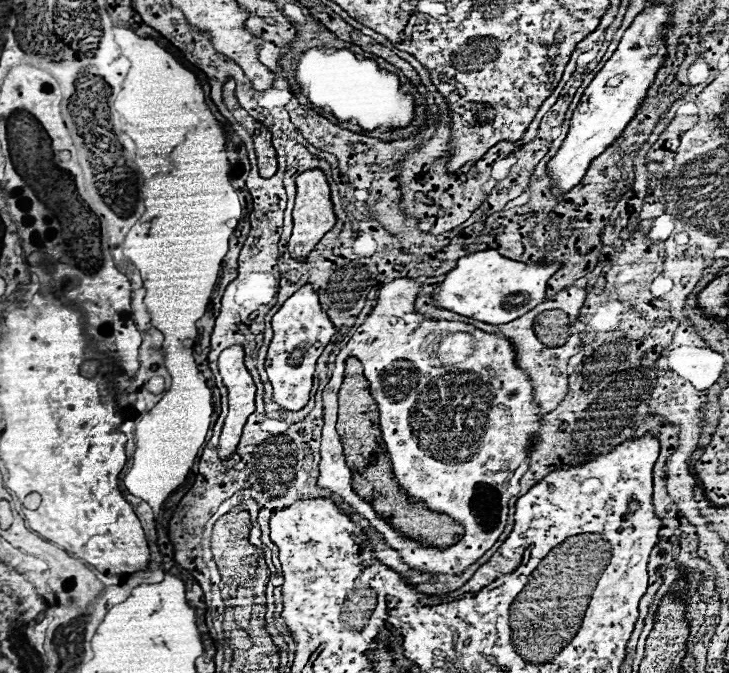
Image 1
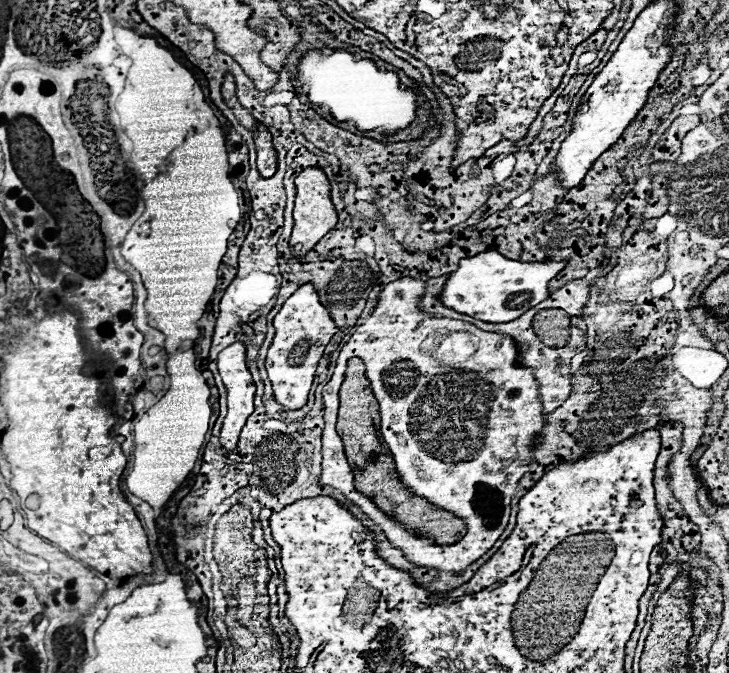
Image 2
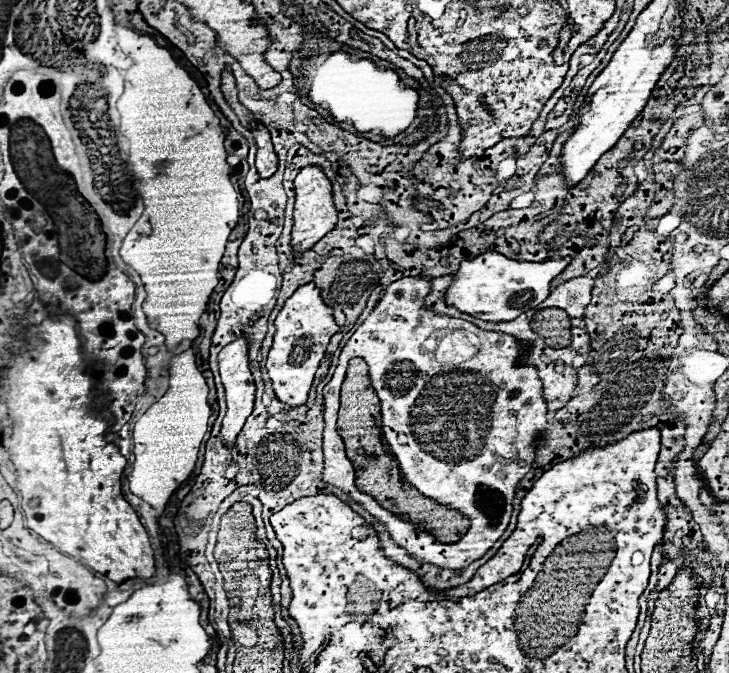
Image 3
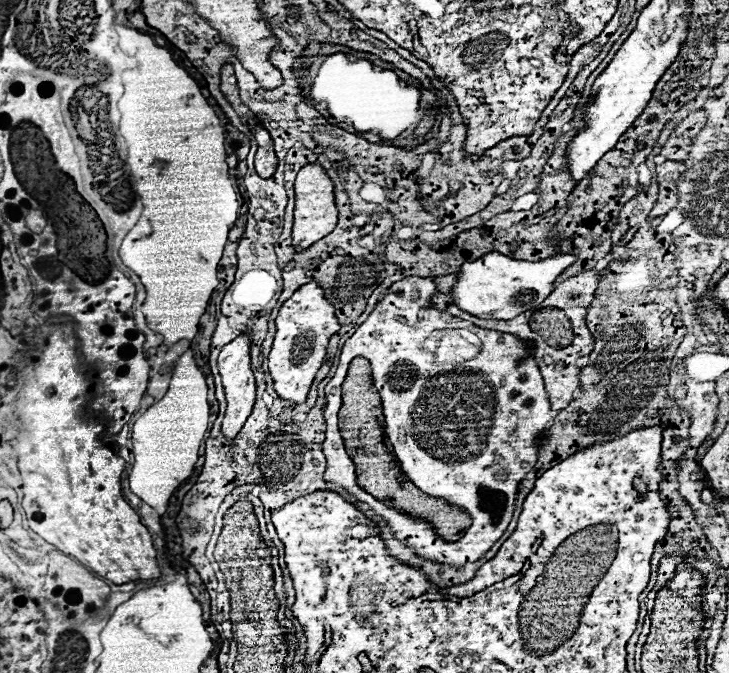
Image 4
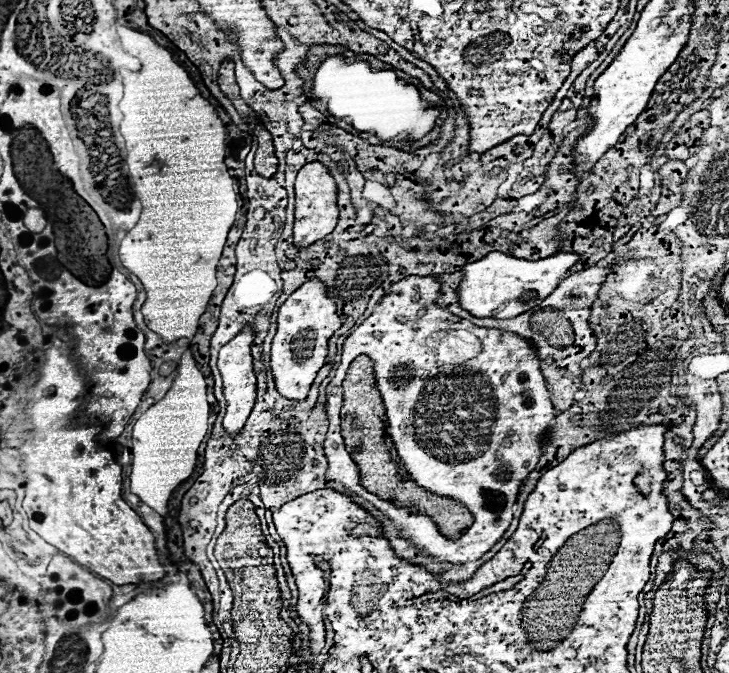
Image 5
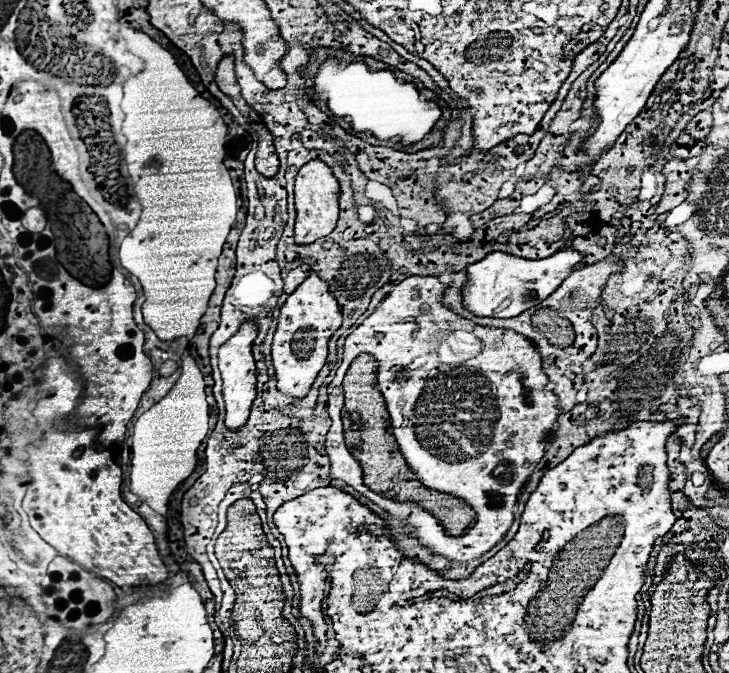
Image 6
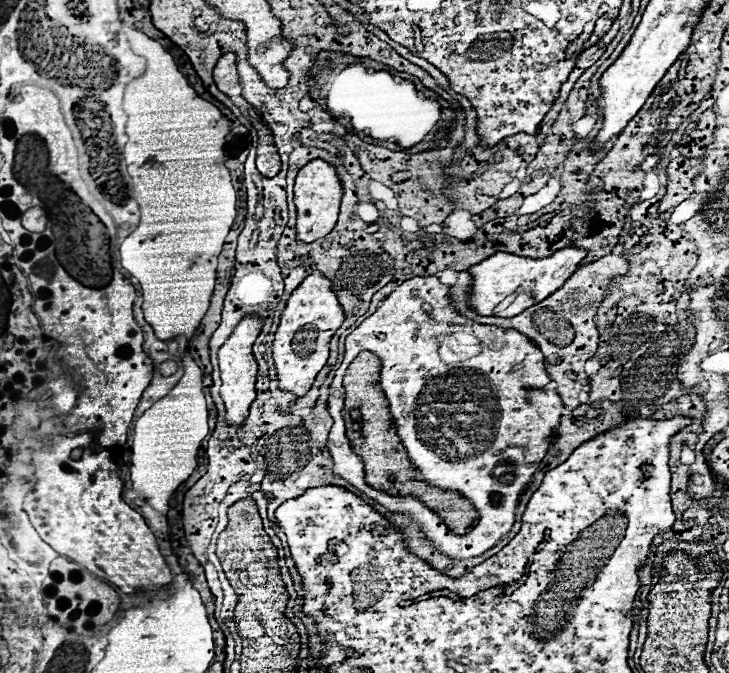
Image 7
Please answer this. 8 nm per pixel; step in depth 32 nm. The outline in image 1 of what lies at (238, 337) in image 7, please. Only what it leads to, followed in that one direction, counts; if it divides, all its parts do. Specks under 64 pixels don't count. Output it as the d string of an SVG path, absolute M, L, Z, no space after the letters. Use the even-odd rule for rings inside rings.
M230 346L222 350L218 358L218 368L224 378L224 386L228 388L228 402L230 402L230 412L226 416L218 442L218 456L224 462L236 452L242 428L248 416L254 412L256 386L252 382L250 372L244 366L242 346Z

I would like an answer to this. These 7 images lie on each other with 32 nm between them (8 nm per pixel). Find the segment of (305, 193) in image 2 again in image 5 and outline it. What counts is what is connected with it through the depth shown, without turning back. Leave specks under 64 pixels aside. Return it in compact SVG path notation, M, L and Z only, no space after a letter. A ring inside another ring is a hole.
M320 162L302 166L296 176L296 210L294 210L294 246L306 248L312 242L328 236L336 228L338 206L336 206L336 182L328 174L328 168Z

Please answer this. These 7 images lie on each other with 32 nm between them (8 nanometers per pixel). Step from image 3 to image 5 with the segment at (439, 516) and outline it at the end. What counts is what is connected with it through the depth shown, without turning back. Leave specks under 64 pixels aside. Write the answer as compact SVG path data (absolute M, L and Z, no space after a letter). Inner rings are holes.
M358 356L350 364L342 388L344 388L344 404L340 410L340 420L342 420L340 428L342 428L344 442L346 442L346 450L358 466L360 484L382 500L388 500L396 506L414 508L416 512L430 516L434 524L440 528L440 534L444 534L446 538L452 538L452 540L460 538L464 530L472 526L474 522L472 514L462 504L450 498L436 496L436 494L422 490L420 486L416 486L416 482L412 482L412 478L404 470L404 464L398 458L390 436L386 434L386 410L382 404L382 396L376 390L374 370L372 370L372 362L368 360L368 356Z

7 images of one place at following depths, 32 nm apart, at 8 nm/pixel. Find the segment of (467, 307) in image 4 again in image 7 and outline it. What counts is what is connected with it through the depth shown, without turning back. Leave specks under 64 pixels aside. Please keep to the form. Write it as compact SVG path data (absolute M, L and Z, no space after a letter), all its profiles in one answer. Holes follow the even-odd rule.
M574 246L556 250L552 256L546 258L524 258L516 254L506 254L506 252L496 252L488 256L486 260L478 262L476 266L470 266L468 272L472 274L472 286L468 292L468 306L470 310L476 310L476 314L484 316L500 316L500 318L512 318L530 306L536 306L544 298L548 298L552 292L556 292L580 266L580 262L586 258L586 250L578 250ZM514 294L512 304L502 310L494 312L496 306Z

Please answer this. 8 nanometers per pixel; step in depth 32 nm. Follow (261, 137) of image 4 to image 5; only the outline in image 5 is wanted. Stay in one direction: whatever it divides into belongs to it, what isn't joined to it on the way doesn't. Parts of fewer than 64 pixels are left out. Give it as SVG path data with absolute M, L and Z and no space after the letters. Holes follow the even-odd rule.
M264 128L258 132L258 152L256 152L254 164L256 164L256 172L262 178L272 178L276 174L276 168L278 168L278 158L274 154L272 136Z

